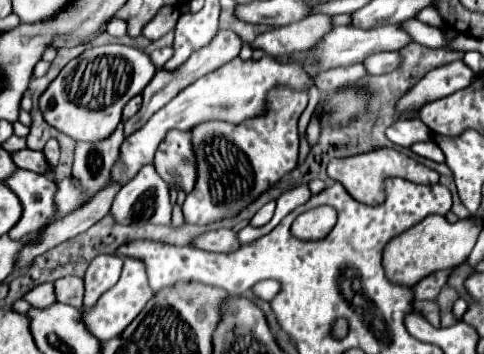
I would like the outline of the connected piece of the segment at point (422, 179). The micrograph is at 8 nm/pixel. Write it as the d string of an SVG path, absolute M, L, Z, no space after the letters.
M377 148L371 152L363 152L363 154L355 154L355 156L347 156L347 158L333 158L327 166L327 174L331 180L337 180L345 186L345 190L359 202L367 202L367 204L379 204L385 198L383 192L383 180L387 176L401 176L405 180L411 182L419 182L419 184L435 184L439 180L439 174L435 170L429 170L427 166L419 164L417 160L393 150L393 148Z

